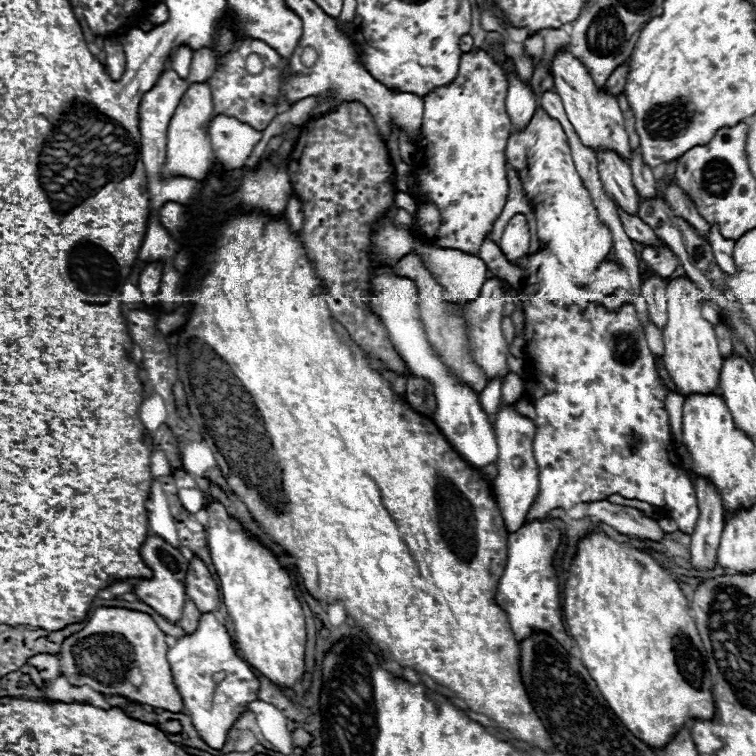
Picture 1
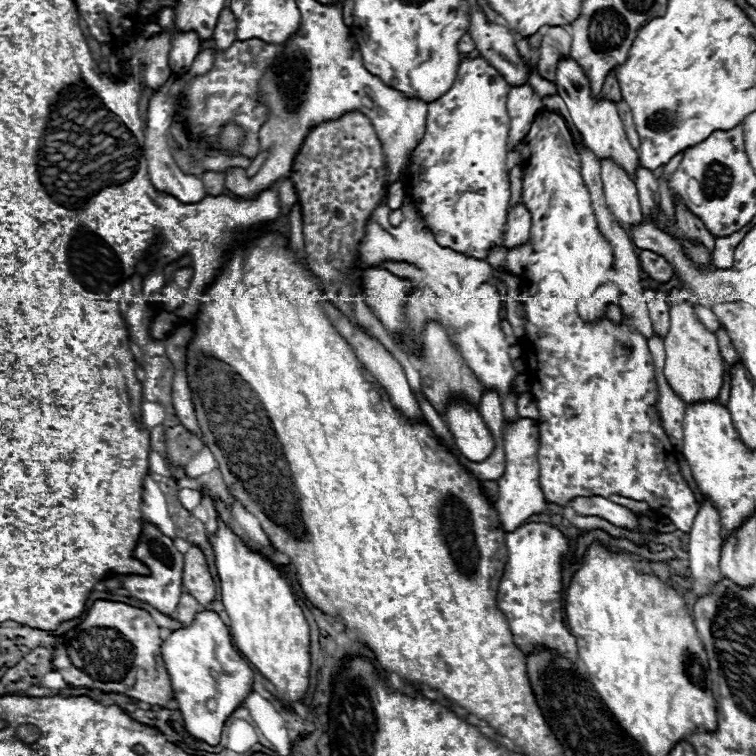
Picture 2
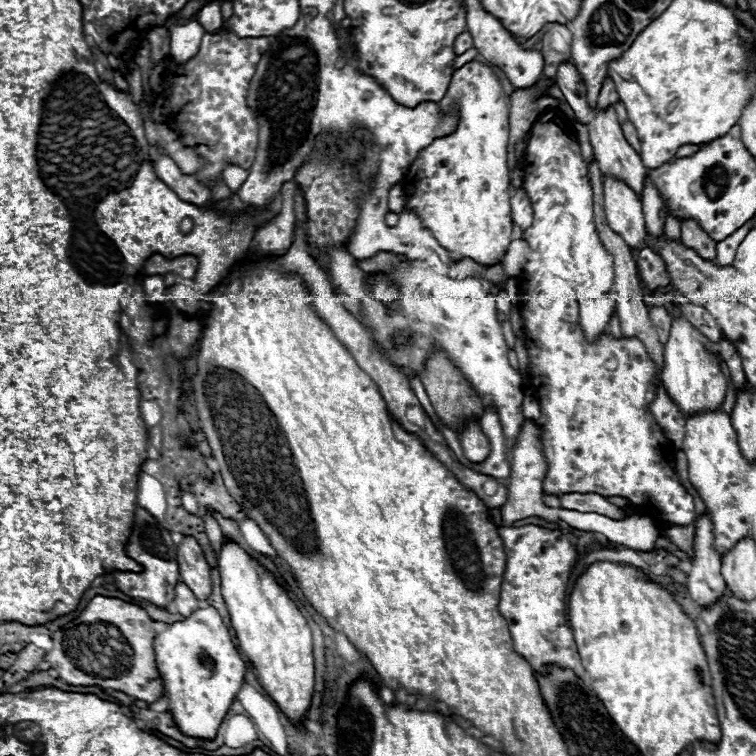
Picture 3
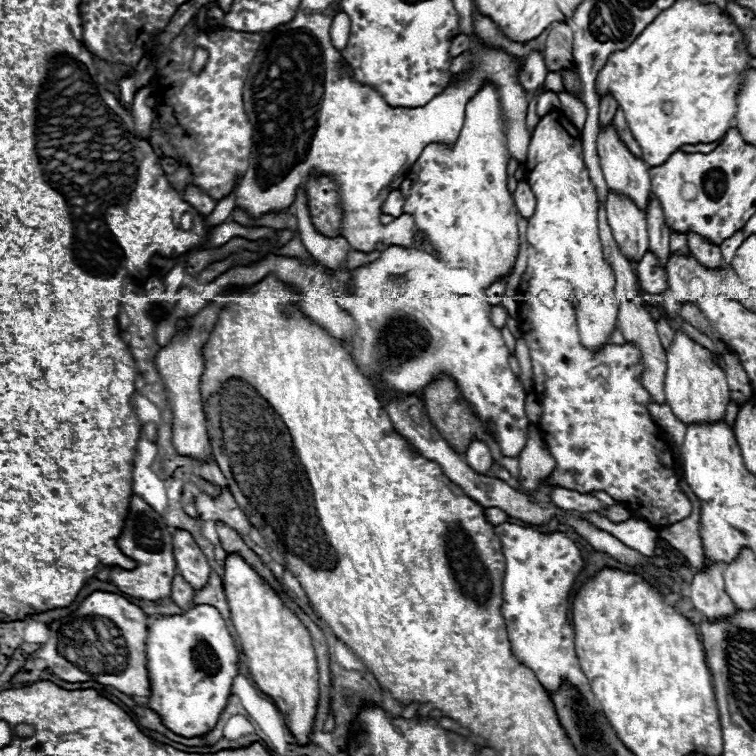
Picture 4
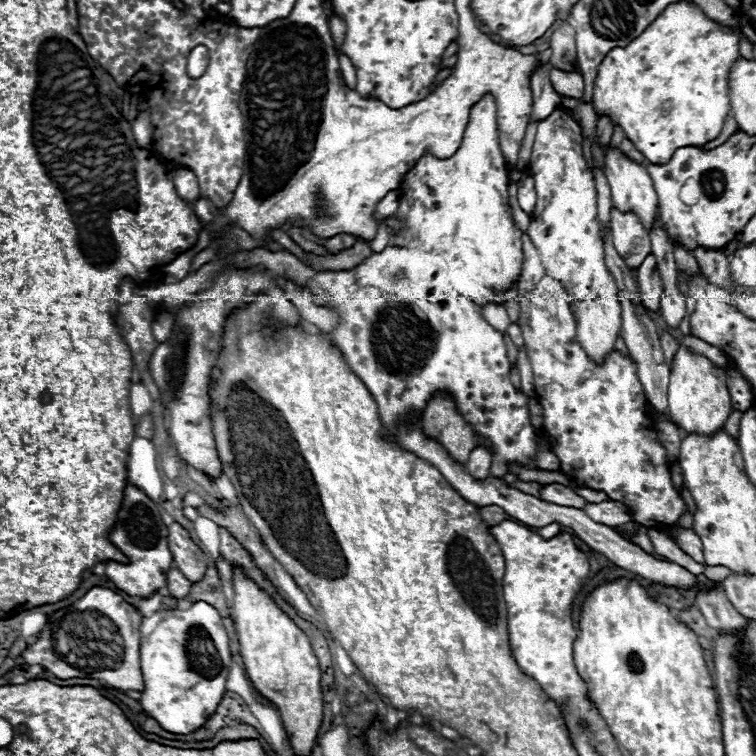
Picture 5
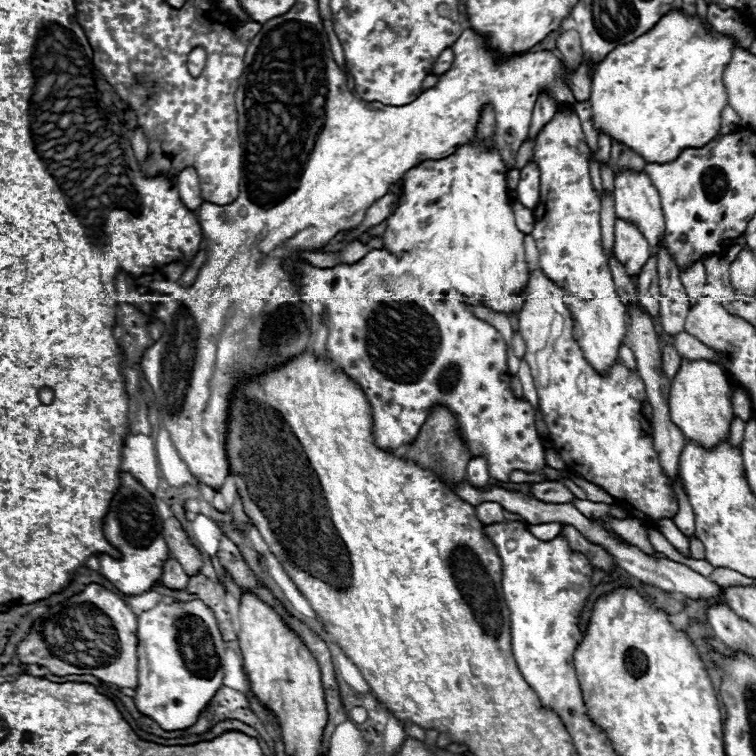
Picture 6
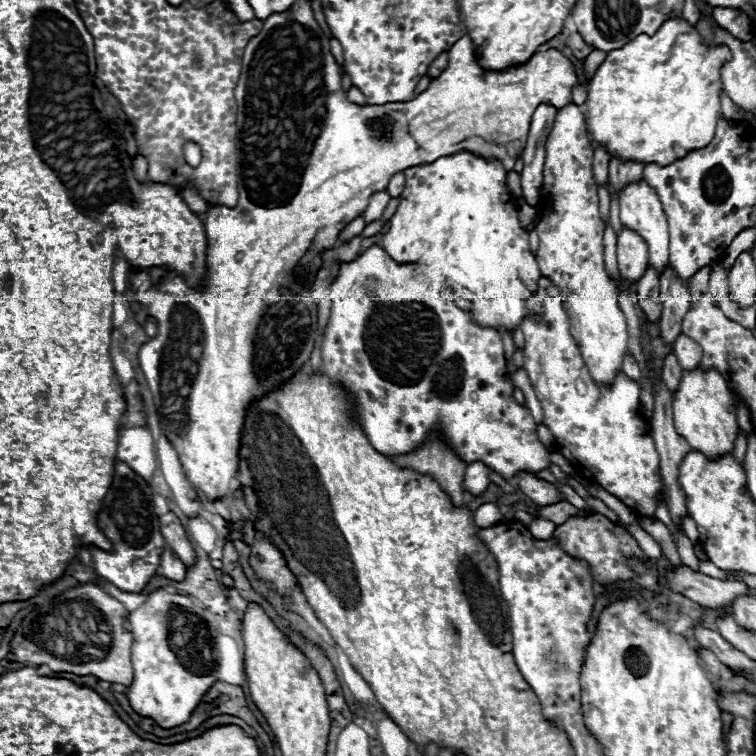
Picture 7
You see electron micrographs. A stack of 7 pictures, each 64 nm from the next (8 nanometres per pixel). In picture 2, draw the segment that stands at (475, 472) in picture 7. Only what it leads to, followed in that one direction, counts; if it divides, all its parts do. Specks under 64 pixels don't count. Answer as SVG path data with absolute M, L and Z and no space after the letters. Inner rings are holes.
M452 402L448 406L446 424L456 440L458 450L472 462L486 460L494 450L492 434L488 432L486 424L478 410L472 410L464 402Z

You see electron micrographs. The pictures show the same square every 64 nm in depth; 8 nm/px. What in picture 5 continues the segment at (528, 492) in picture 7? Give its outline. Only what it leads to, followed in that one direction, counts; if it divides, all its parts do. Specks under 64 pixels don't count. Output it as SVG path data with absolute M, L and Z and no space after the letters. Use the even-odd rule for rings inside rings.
M544 484L540 488L540 498L546 502L556 502L560 506L576 506L582 508L586 504L584 498L580 498L572 488L562 484Z

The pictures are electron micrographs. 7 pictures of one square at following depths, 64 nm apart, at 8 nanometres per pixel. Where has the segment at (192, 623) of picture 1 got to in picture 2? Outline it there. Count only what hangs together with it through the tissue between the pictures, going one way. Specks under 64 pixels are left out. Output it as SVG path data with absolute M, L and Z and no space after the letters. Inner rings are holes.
M182 592L180 596L180 602L176 606L176 618L182 622L182 624L188 624L192 622L192 618L200 612L200 604L196 602L194 596L190 596L188 592Z

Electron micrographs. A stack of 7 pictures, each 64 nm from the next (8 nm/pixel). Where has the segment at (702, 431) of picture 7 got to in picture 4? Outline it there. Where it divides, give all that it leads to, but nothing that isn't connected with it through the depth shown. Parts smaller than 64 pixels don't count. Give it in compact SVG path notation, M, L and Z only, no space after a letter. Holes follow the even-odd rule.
M678 330L674 334L674 342L670 350L666 352L666 360L668 360L668 374L664 382L666 384L664 392L666 392L666 402L672 408L674 416L686 426L702 424L702 422L708 422L708 424L720 422L726 414L730 394L728 394L726 374L716 364L712 354L704 346L688 338L682 330Z

